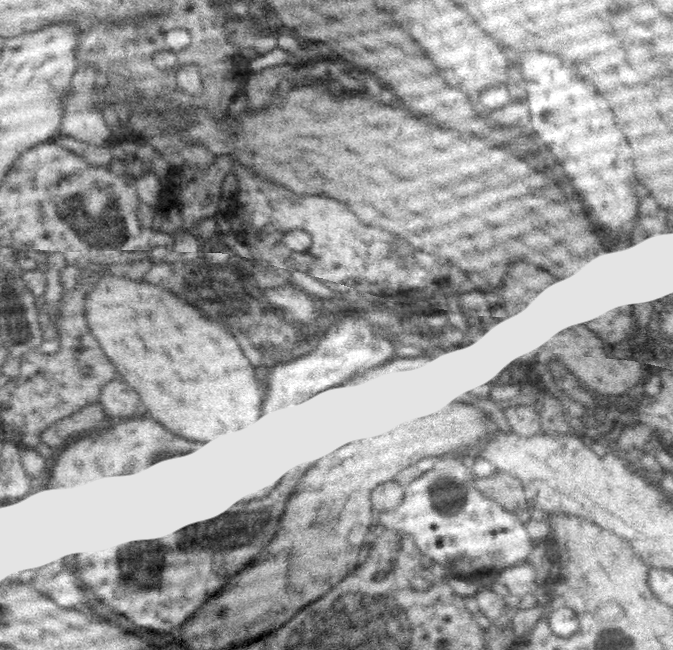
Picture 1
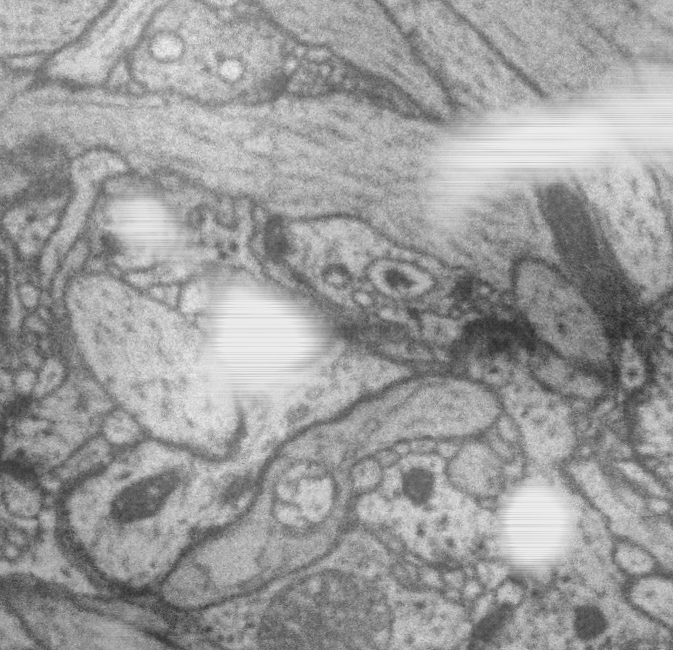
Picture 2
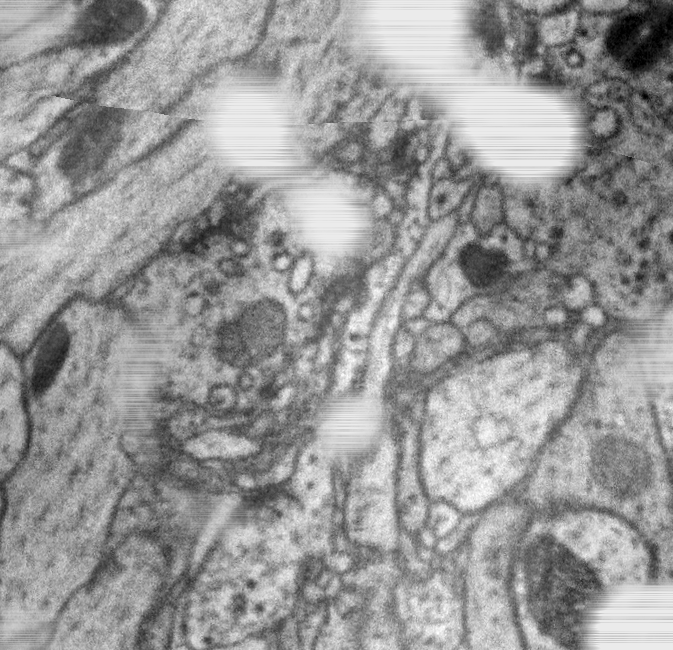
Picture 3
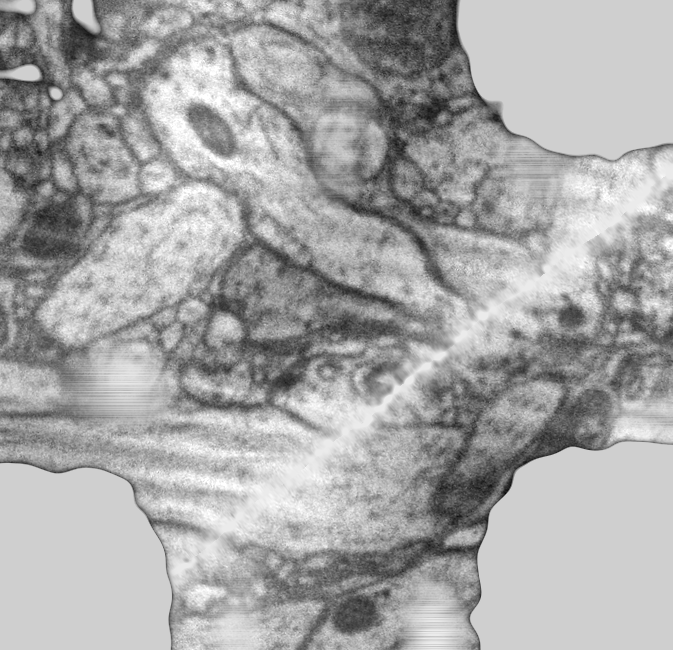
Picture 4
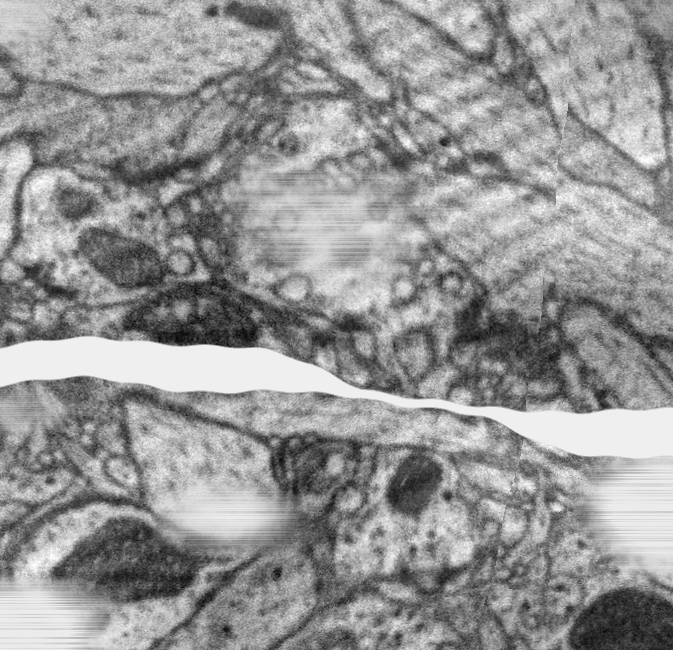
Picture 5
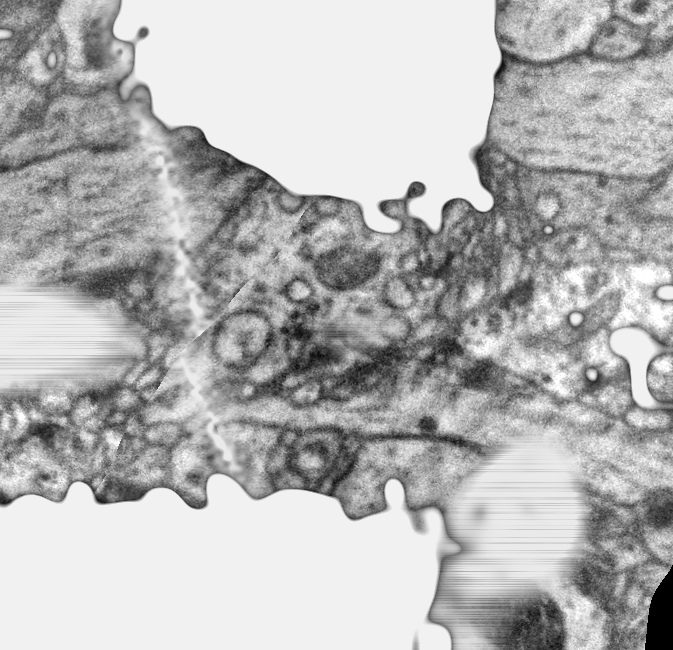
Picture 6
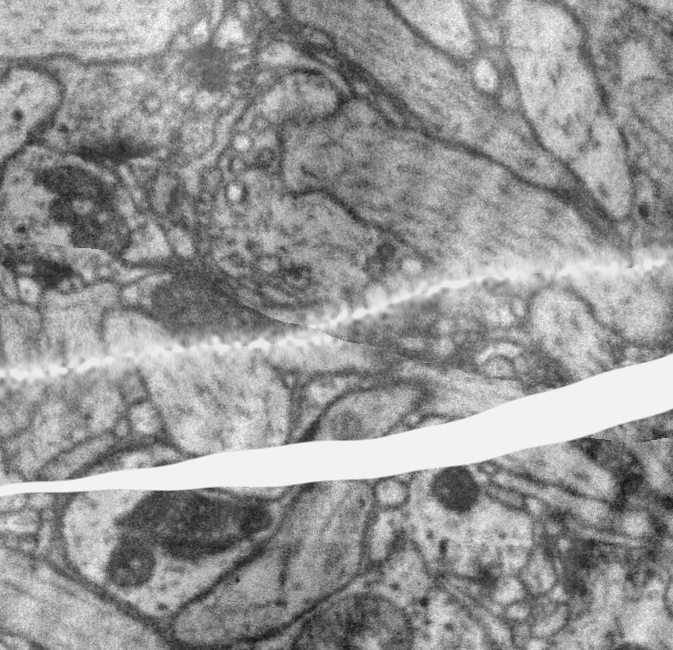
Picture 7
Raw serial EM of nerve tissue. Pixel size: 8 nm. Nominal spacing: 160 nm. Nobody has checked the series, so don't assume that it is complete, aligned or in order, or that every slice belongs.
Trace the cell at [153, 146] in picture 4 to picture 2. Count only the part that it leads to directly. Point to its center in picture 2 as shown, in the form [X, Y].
[97, 452]

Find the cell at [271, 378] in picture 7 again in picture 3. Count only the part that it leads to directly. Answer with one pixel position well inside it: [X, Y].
[483, 428]

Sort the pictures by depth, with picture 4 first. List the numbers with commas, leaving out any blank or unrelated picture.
4, 2, 1, 7, 5, 6, 3

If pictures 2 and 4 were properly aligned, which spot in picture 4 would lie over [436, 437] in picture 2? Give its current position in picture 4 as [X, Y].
[464, 232]

